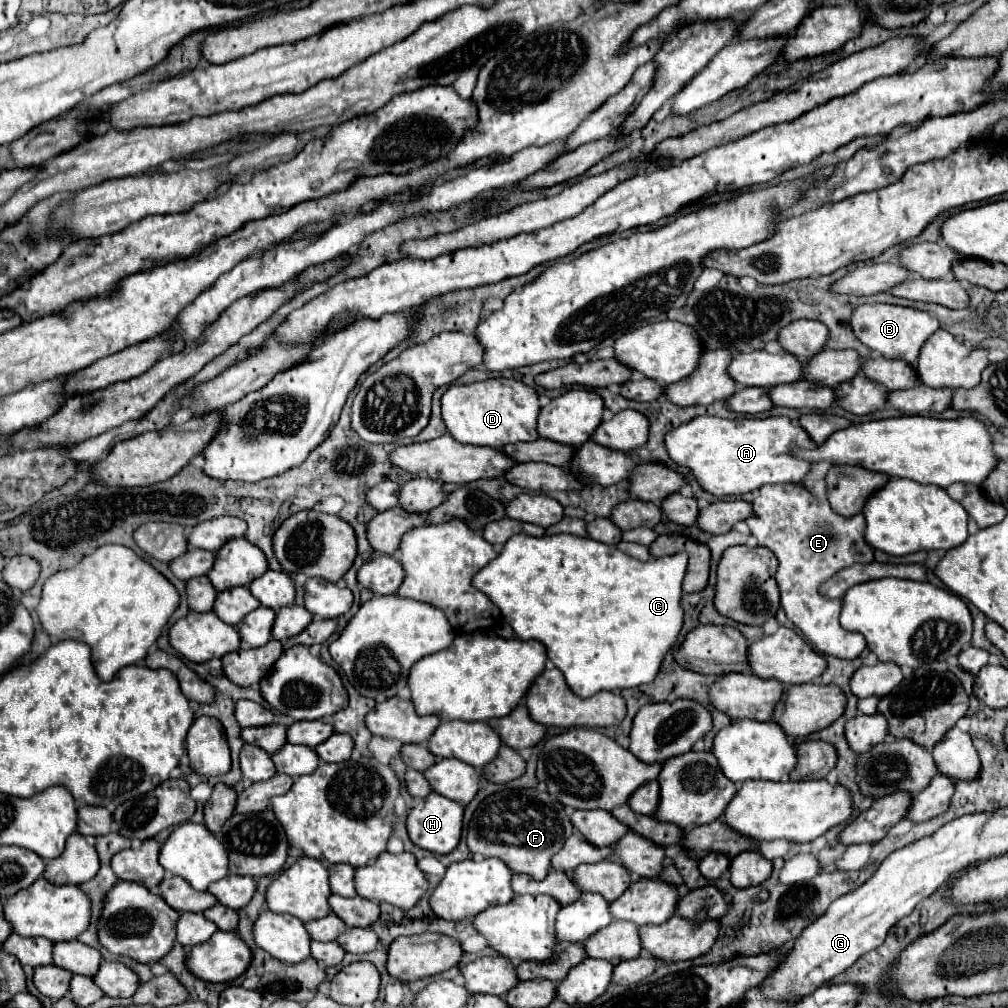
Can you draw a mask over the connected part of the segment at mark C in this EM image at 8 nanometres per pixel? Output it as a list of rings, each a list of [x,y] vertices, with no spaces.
[[[575,534],[555,536],[511,536],[503,552],[477,572],[473,586],[485,592],[503,612],[519,638],[539,640],[547,648],[549,660],[565,674],[569,688],[589,698],[599,690],[635,688],[655,680],[665,654],[677,644],[683,628],[683,578],[687,554],[651,558],[641,562],[617,546],[581,538]]]

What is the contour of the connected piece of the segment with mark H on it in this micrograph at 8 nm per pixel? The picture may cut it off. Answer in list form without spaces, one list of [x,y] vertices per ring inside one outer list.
[[[431,792],[425,800],[417,802],[407,818],[407,832],[411,842],[433,854],[449,854],[459,844],[461,830],[463,830],[463,806],[435,792]]]

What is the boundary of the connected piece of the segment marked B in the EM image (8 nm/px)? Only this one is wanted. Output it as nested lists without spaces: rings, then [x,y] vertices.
[[[877,302],[877,304],[859,306],[853,312],[853,316],[851,316],[851,326],[853,326],[855,336],[865,346],[869,346],[871,350],[881,352],[885,358],[903,358],[905,362],[909,362],[909,364],[915,366],[923,342],[935,330],[939,330],[939,320],[935,320],[935,316],[931,316],[931,314],[927,314],[923,310]]]

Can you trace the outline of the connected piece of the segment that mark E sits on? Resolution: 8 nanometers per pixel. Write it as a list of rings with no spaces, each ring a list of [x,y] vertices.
[[[821,478],[797,484],[761,486],[753,500],[753,516],[745,522],[749,524],[759,546],[771,548],[779,560],[777,584],[787,618],[819,652],[837,658],[857,658],[867,646],[863,634],[855,634],[839,626],[843,600],[823,598],[819,594],[819,586],[851,564],[873,560],[875,550],[863,538],[863,514],[855,514],[851,518],[835,514],[827,502],[827,484]]]

